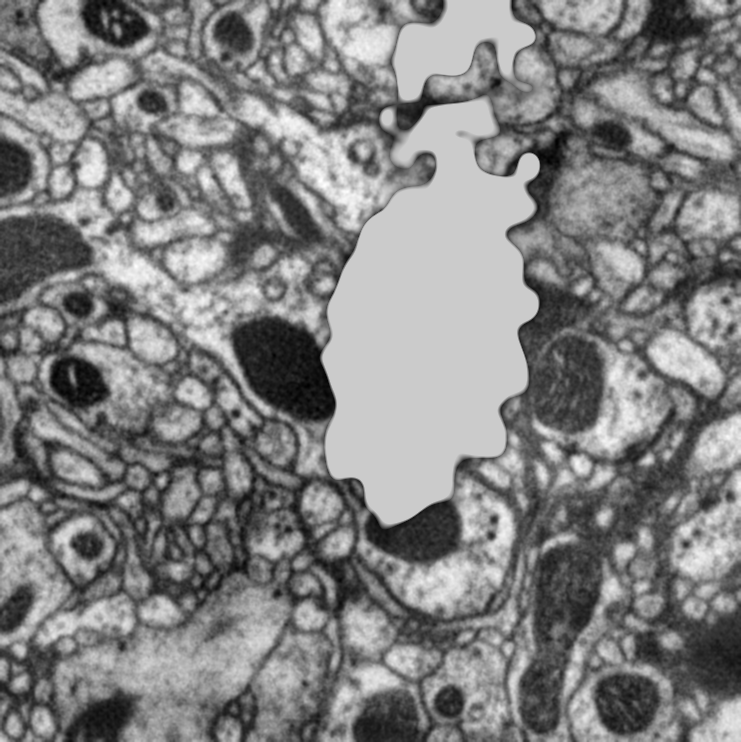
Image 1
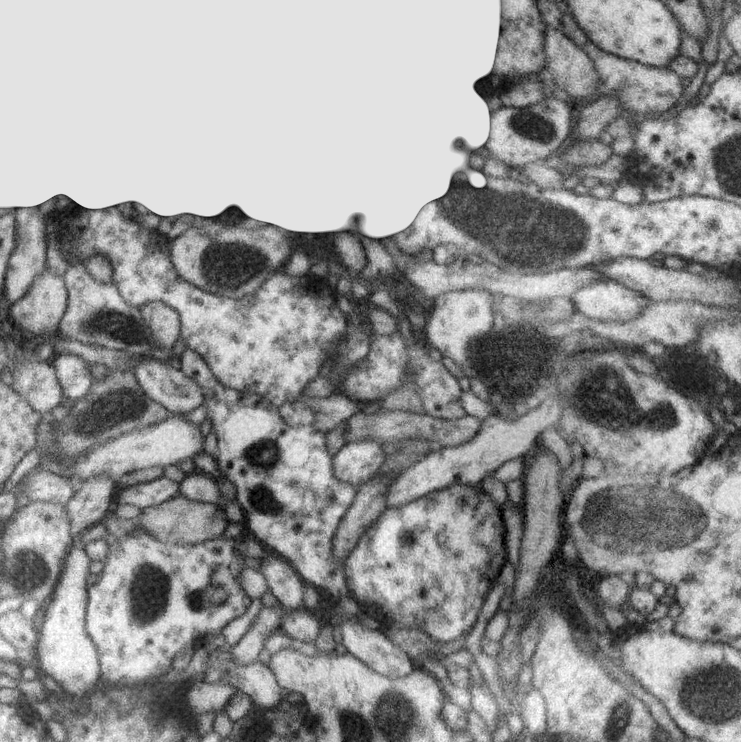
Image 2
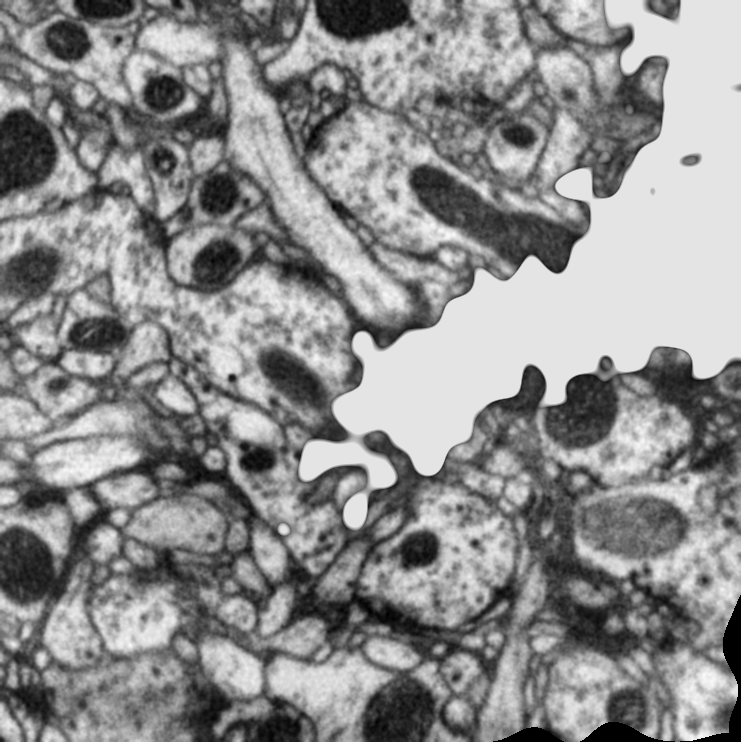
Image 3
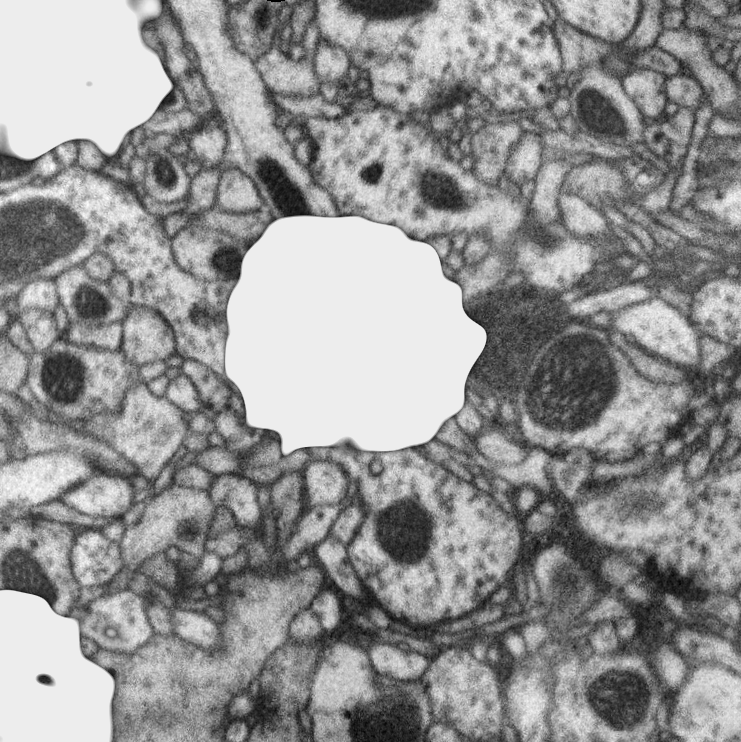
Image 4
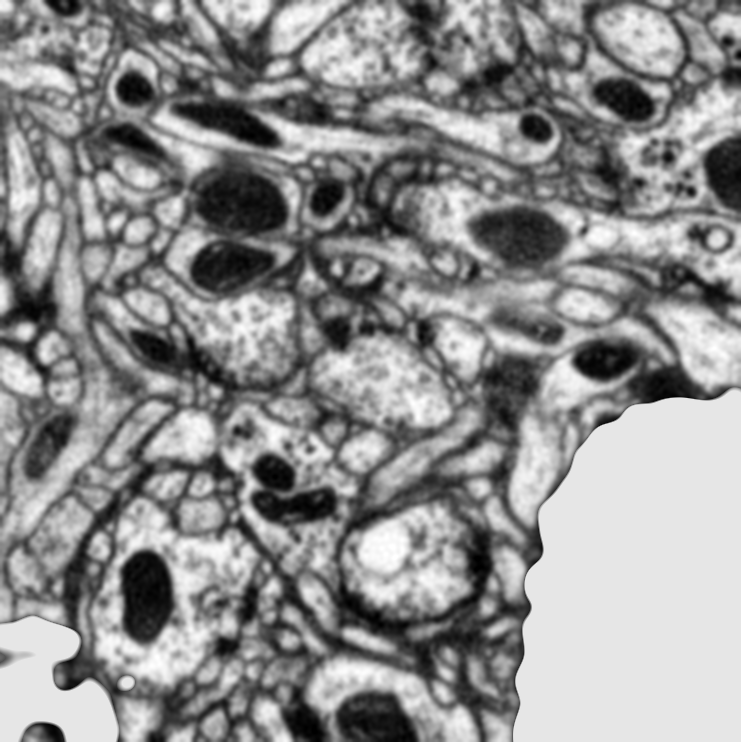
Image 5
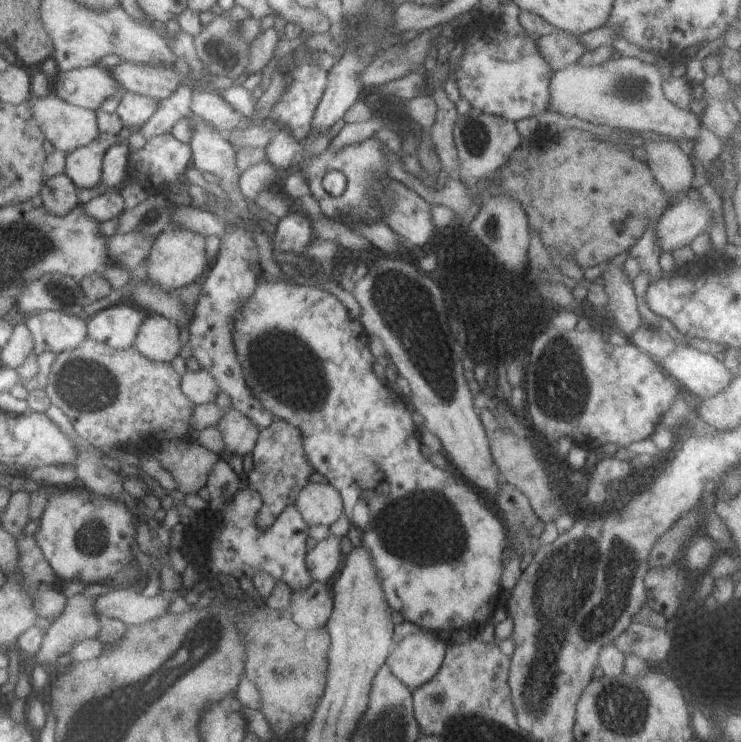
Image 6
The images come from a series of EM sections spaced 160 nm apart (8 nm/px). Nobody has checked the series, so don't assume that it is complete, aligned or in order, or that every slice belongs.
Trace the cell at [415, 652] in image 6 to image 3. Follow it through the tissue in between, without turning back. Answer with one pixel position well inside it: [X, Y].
[383, 650]

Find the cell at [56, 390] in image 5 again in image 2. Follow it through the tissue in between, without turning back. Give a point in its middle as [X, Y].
[73, 372]

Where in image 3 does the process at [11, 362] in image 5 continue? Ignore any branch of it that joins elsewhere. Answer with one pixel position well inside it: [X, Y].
[60, 394]

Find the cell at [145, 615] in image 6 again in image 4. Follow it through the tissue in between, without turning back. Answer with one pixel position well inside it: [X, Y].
[196, 628]

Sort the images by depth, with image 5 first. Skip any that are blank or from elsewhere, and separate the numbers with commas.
5, 2, 3, 4, 1, 6

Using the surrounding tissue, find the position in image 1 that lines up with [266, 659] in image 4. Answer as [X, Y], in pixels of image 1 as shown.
[261, 658]

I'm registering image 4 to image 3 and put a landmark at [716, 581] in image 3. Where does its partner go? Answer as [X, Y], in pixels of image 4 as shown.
[713, 564]

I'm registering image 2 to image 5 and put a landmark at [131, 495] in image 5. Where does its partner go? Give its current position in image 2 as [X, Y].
[127, 498]

